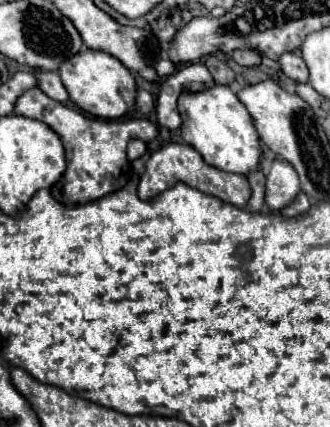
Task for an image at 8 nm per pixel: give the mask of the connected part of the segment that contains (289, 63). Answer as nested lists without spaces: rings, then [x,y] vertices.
[[[284,53],[280,59],[278,59],[278,65],[282,69],[284,75],[288,75],[290,79],[298,81],[298,83],[306,83],[308,81],[308,69],[302,61],[302,57],[298,53]]]

